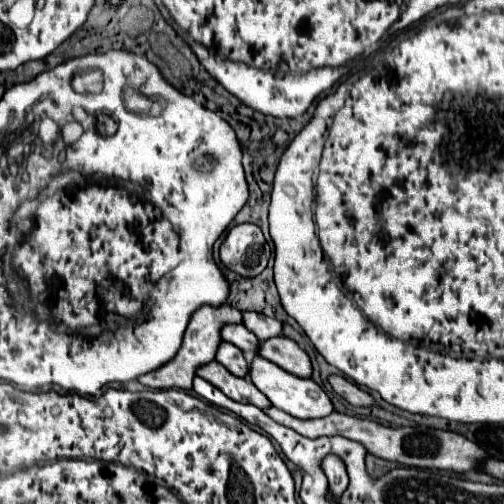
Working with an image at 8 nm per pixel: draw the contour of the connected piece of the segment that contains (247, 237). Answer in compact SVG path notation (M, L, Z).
M236 224L220 246L220 262L244 278L258 276L270 260L270 246L256 224Z

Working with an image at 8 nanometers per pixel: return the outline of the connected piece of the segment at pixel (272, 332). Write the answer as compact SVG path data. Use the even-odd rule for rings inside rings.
M244 312L242 314L242 324L258 336L258 340L268 340L272 336L280 336L282 330L282 322L278 322L276 318L258 314L258 312Z

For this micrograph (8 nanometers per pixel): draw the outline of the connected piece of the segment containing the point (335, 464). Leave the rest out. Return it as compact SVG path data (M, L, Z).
M326 456L320 466L322 466L322 472L326 474L326 478L330 482L330 492L334 496L340 496L348 488L346 464L342 464L342 460L338 460L338 456Z

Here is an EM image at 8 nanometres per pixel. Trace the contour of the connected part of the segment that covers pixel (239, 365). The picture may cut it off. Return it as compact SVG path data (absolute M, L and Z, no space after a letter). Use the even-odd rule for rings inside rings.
M222 342L216 352L216 362L220 362L226 370L230 370L234 376L244 378L248 374L248 362L244 360L244 354L234 348L230 342Z

